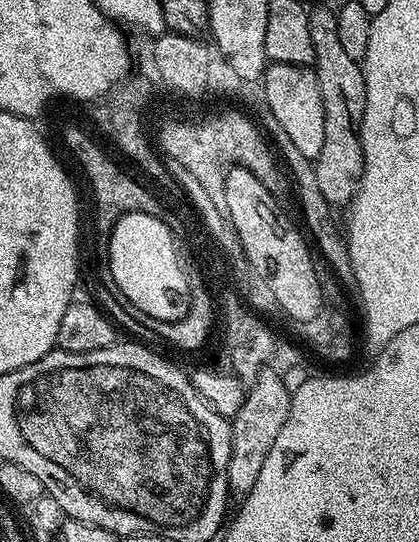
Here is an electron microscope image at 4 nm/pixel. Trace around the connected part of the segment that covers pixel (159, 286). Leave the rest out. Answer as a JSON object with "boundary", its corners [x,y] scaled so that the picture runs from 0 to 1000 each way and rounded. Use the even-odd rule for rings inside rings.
{"boundary":[[[337,395],[294,399],[289,417],[260,432],[255,463],[255,496],[334,574],[356,583],[375,579],[370,587],[422,587],[422,579],[442,579],[442,513],[422,498],[413,454],[403,454],[403,424],[384,410],[365,410],[363,399]]]}

